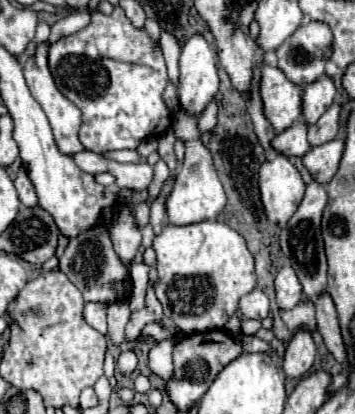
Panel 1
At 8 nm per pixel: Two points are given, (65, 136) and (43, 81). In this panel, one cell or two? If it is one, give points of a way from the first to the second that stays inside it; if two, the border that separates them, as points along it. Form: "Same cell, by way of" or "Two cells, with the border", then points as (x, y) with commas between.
Same cell, by way of (60, 123)

